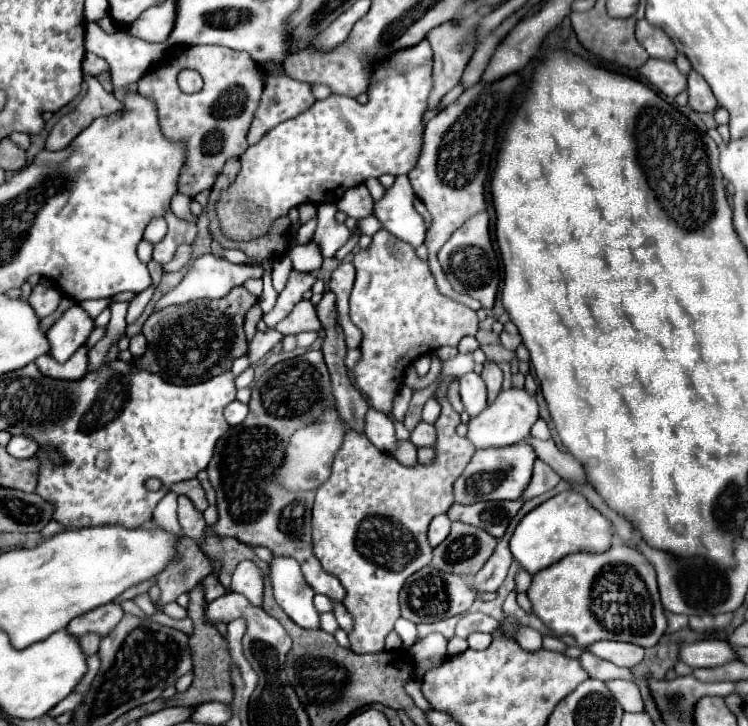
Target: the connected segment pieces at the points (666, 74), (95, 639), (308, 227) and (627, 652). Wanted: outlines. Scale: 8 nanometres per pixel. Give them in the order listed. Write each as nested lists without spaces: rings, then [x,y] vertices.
[[[649,59],[639,73],[649,81],[649,85],[661,95],[673,99],[687,87],[687,77],[677,69],[675,63],[663,59]]]
[[[87,633],[87,635],[83,635],[83,637],[79,639],[81,651],[83,651],[87,657],[93,655],[93,653],[97,653],[97,649],[99,649],[99,641],[101,641],[101,637],[95,635],[95,633]]]
[[[313,217],[311,220],[301,225],[299,231],[295,234],[295,239],[298,244],[309,243],[312,239],[314,231],[317,226],[317,217]]]
[[[597,641],[589,647],[591,653],[595,653],[601,659],[607,659],[619,667],[635,667],[643,661],[643,649],[633,643],[619,643],[619,641]]]

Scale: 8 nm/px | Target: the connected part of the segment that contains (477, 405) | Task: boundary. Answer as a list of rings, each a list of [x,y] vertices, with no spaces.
[[[467,373],[459,379],[461,383],[461,401],[465,405],[465,411],[475,417],[487,407],[487,389],[479,375]]]

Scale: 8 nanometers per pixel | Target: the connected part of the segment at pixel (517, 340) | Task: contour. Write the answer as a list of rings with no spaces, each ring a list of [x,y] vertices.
[[[511,321],[505,323],[505,329],[503,329],[503,333],[501,333],[501,345],[503,345],[505,349],[509,349],[509,351],[515,351],[515,349],[521,345],[521,335],[519,335],[517,327],[515,327]]]

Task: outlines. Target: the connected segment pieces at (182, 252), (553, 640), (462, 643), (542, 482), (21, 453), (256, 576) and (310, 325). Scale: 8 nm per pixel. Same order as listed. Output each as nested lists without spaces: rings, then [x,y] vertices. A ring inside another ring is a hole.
[[[179,245],[175,251],[175,257],[163,267],[165,271],[179,271],[191,261],[191,245]]]
[[[545,635],[545,637],[543,637],[543,649],[547,649],[547,651],[557,651],[557,653],[565,653],[567,645],[565,645],[559,637]]]
[[[451,637],[449,639],[449,645],[447,645],[447,655],[449,657],[455,657],[455,655],[461,655],[463,651],[467,651],[467,641],[465,639],[459,639],[459,637]]]
[[[537,461],[535,463],[535,469],[533,469],[533,477],[531,477],[531,483],[527,485],[527,489],[523,491],[523,499],[531,499],[531,497],[537,497],[549,489],[553,489],[557,483],[561,481],[561,477],[543,461]]]
[[[15,435],[7,443],[7,451],[9,451],[9,455],[13,455],[17,459],[27,459],[37,453],[37,441],[33,441],[31,437],[25,437],[25,435]]]
[[[243,561],[233,575],[233,591],[245,595],[251,603],[261,605],[261,593],[263,593],[263,575],[259,567],[251,561]]]
[[[303,299],[293,307],[293,311],[275,329],[281,331],[283,335],[295,335],[301,331],[319,331],[321,323],[317,319],[317,311],[313,303]]]

